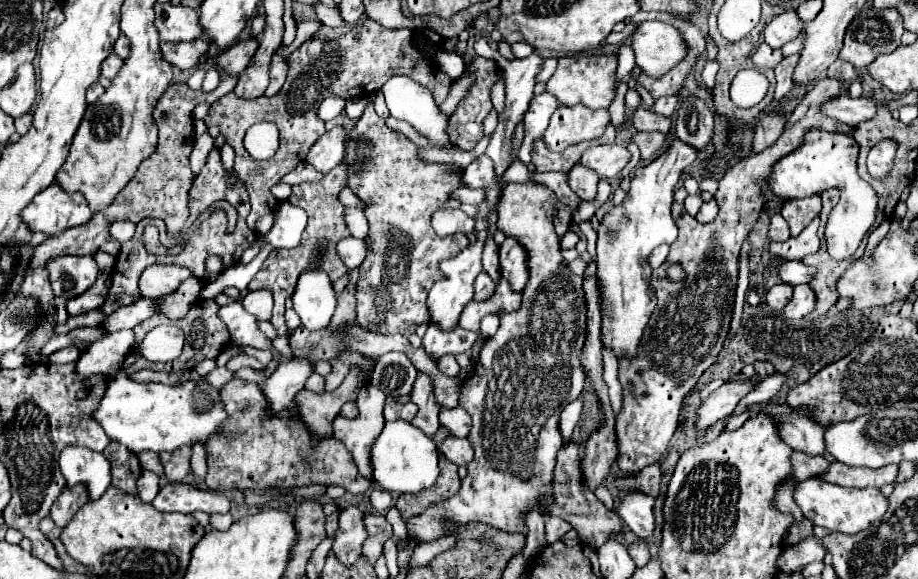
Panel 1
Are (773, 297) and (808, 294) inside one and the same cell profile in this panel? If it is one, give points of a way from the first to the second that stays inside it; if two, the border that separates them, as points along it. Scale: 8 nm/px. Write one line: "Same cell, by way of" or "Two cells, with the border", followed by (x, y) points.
Two cells, with the border (782, 313), (785, 304), (788, 304), (788, 301), (792, 298), (793, 286)

